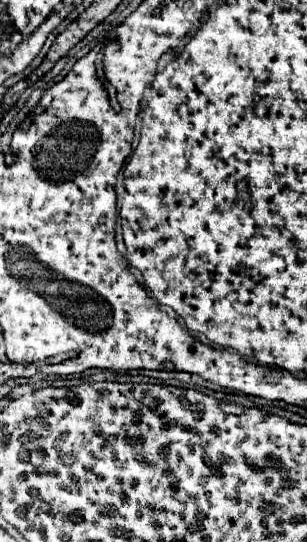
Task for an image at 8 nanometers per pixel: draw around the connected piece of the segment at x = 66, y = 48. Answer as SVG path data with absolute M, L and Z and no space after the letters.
M72 24L56 38L56 42L50 46L50 50L48 50L48 56L46 56L46 60L50 60L50 62L56 62L58 58L62 58L64 54L68 54L70 52L70 48L76 44L76 40L78 40L78 36L76 34L72 34Z

